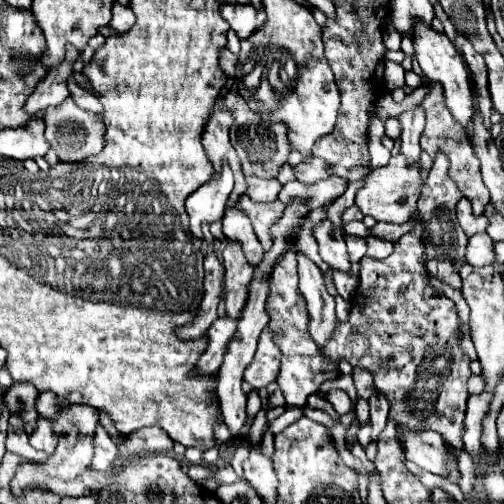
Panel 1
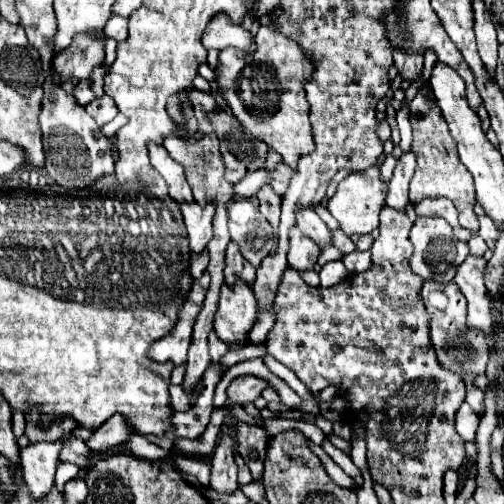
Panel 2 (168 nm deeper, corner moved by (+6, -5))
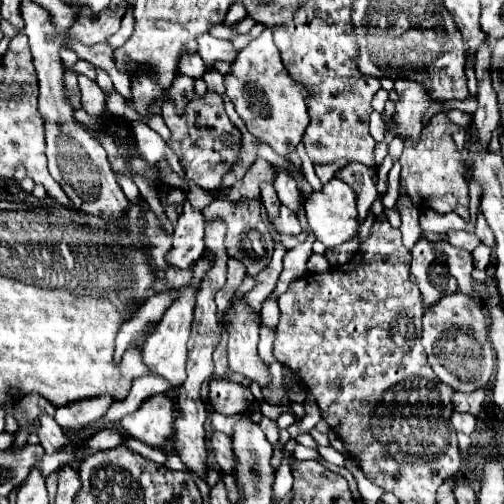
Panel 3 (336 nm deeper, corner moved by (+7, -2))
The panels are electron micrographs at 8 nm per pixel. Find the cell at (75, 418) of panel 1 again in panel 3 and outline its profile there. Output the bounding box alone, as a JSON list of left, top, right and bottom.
[121,394,173,446]

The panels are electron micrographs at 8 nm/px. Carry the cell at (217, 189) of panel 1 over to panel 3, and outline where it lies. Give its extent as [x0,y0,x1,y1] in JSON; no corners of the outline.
[165,202,205,268]

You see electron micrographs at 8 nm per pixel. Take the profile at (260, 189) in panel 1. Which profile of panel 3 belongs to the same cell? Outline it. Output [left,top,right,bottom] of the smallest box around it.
[261,184,279,222]

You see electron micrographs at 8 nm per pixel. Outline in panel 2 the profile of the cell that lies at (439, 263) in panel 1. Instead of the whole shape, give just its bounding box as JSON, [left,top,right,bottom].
[422,279,490,375]

